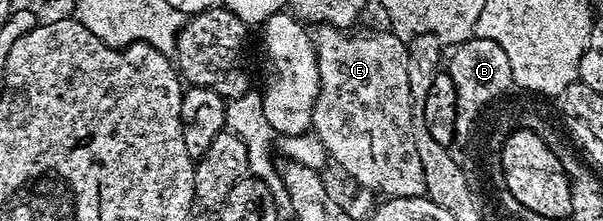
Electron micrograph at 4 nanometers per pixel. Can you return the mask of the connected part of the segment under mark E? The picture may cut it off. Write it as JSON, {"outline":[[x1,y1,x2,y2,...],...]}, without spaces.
{"outline":[[319,25,313,30,312,40,314,51,318,60,318,70,320,71,320,87,314,100,314,110,310,116,312,122,313,136,320,139,326,148,326,156,331,162,334,161,355,181,358,185,363,185,366,189,371,189,374,193,383,193,383,198,392,197,420,197,426,192,424,183,424,167,420,167,420,157,416,155,416,143,412,139,412,127,414,126,413,111,411,109,411,97,408,81,408,57,407,42,400,40,397,35,389,31,383,33,354,33,336,29,332,25]]}

